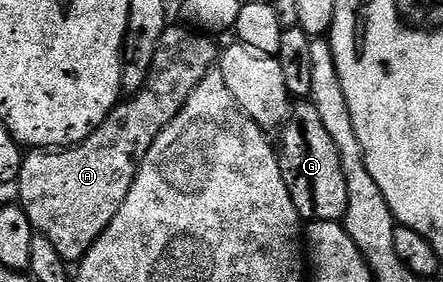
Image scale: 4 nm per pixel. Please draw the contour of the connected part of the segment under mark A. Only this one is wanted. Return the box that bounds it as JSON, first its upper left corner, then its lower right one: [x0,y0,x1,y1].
[17,26,221,262]

